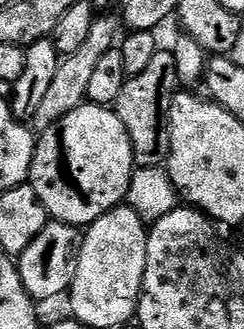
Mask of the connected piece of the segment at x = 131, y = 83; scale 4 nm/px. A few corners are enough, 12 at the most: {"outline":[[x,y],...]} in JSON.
{"outline":[[163,48],[127,79],[113,109],[136,167],[162,167],[171,151],[177,60]]}

